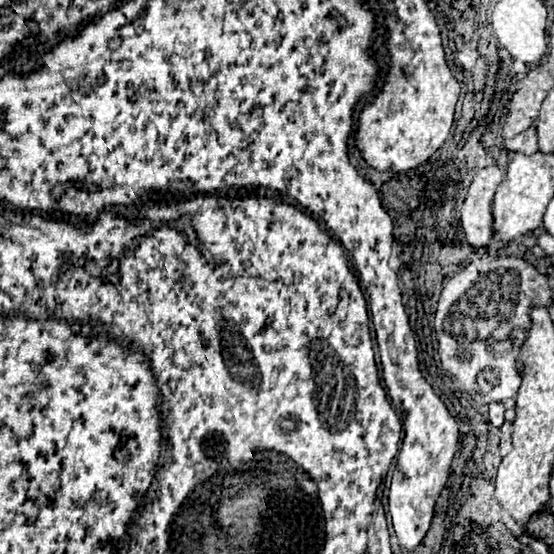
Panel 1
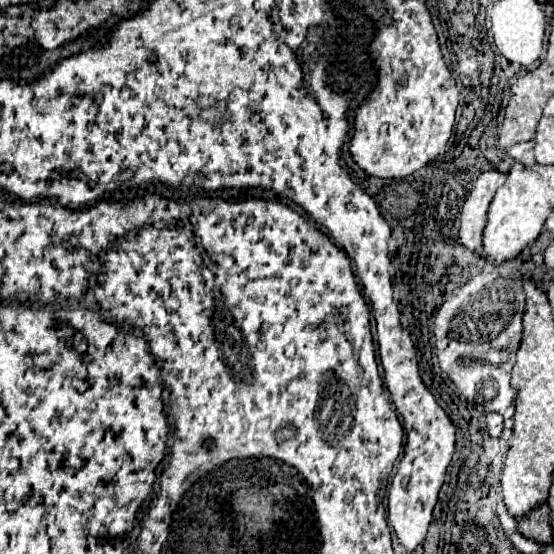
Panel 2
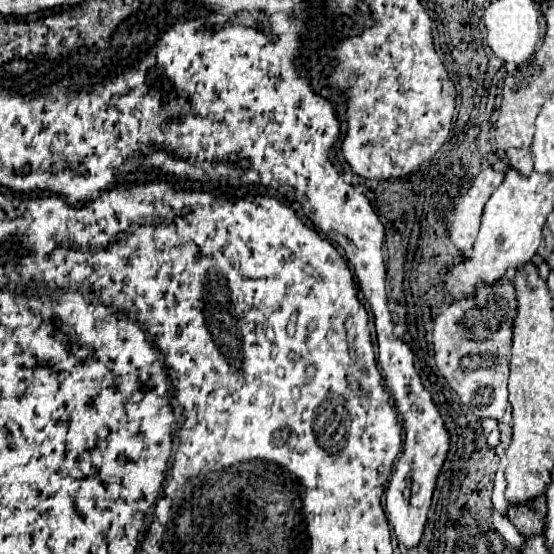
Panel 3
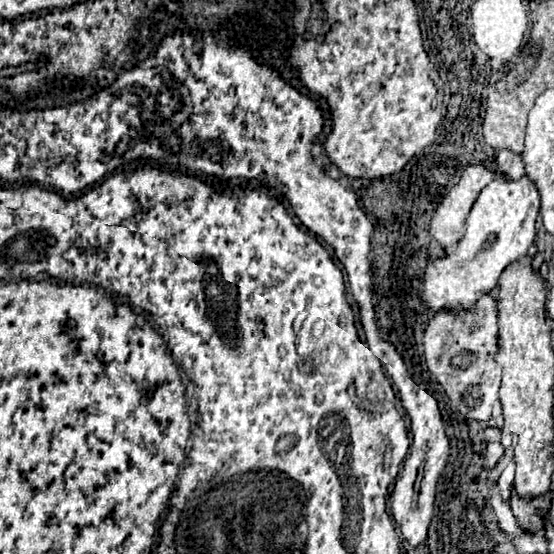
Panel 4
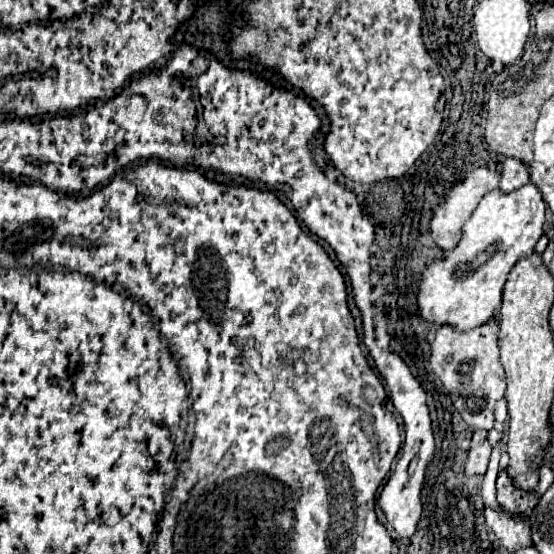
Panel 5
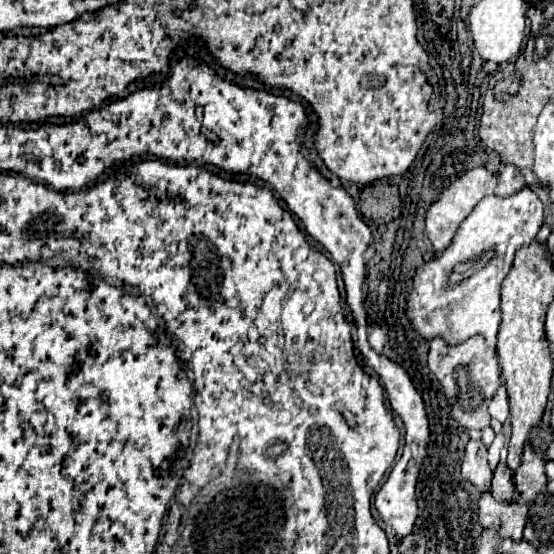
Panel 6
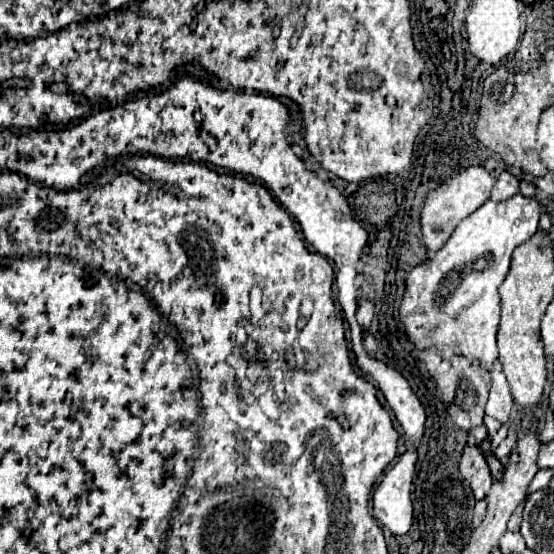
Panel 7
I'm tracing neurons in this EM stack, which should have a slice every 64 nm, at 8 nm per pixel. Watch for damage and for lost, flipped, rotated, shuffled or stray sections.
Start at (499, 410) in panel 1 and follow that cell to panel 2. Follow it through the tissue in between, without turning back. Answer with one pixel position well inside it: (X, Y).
(495, 421)

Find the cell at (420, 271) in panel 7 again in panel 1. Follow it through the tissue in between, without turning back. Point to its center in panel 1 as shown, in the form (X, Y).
(519, 206)

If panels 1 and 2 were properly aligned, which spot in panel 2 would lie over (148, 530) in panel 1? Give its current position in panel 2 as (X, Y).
(145, 525)

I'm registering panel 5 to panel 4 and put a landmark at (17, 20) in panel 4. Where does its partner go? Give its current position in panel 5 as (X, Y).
(24, 23)

